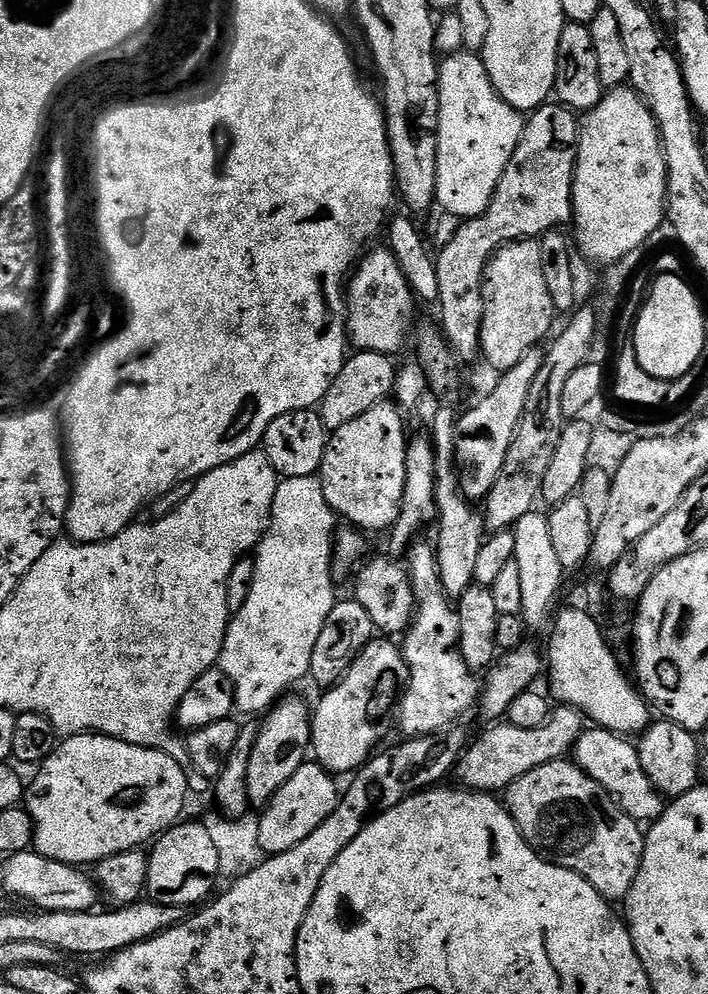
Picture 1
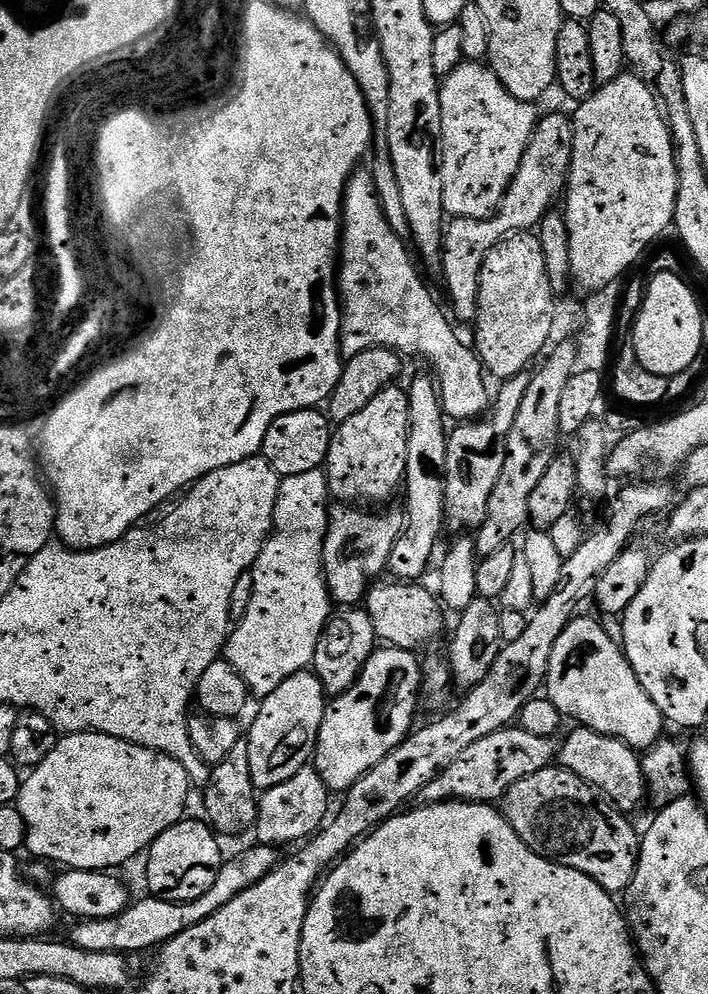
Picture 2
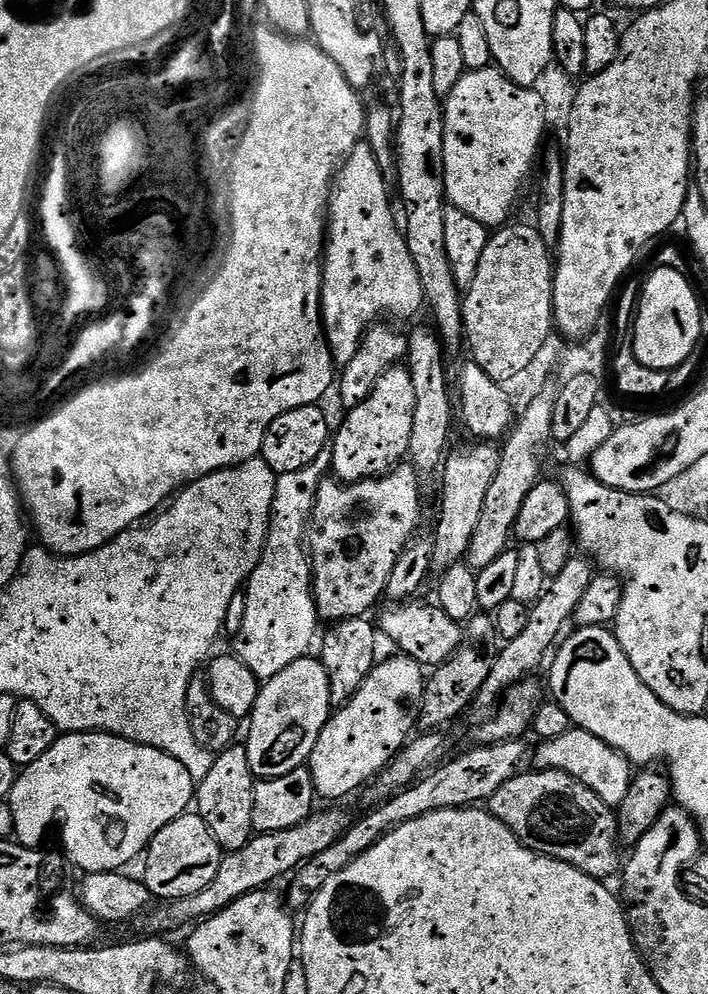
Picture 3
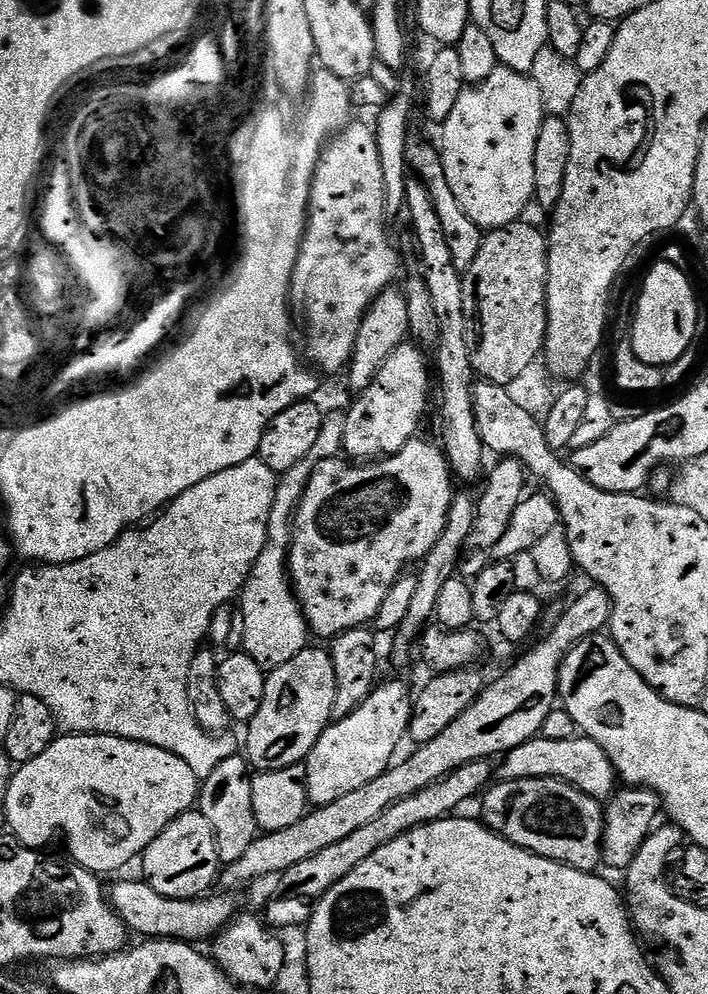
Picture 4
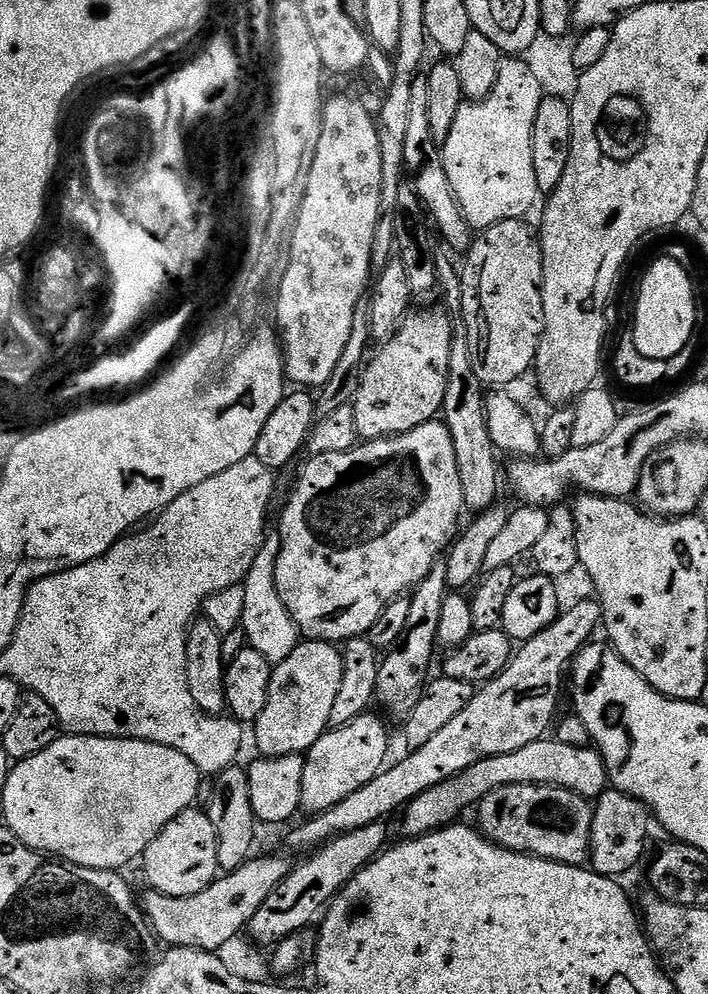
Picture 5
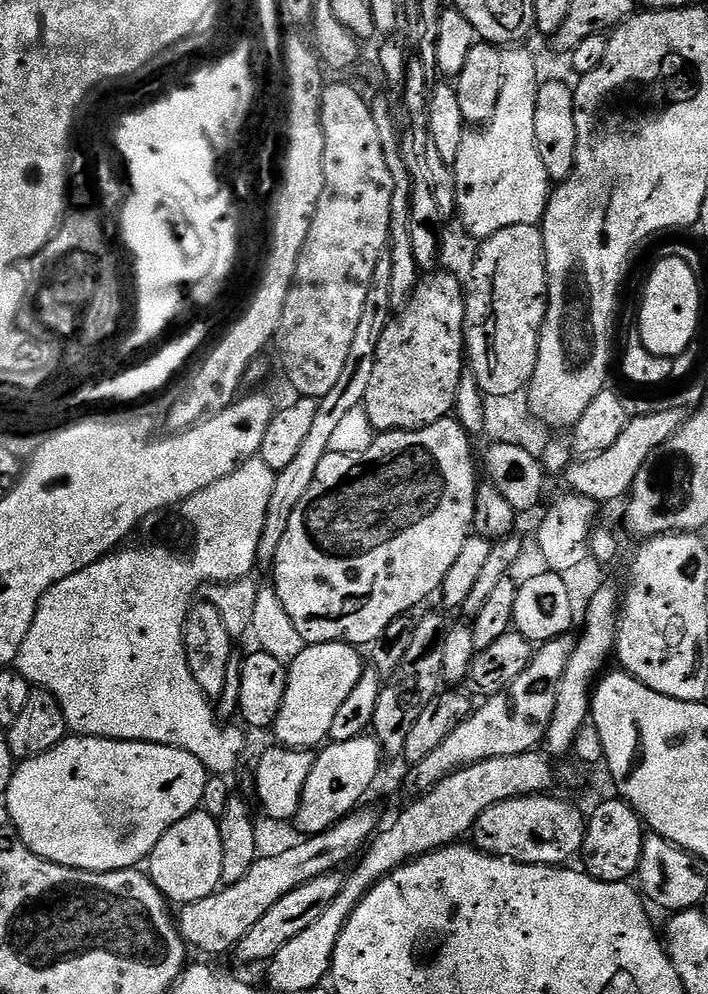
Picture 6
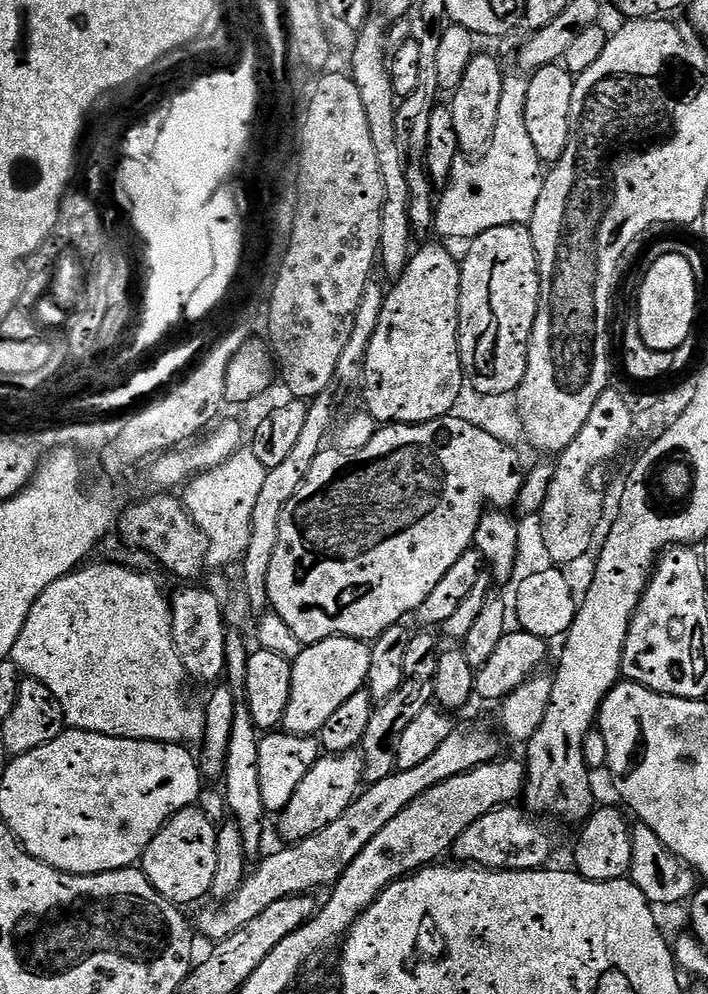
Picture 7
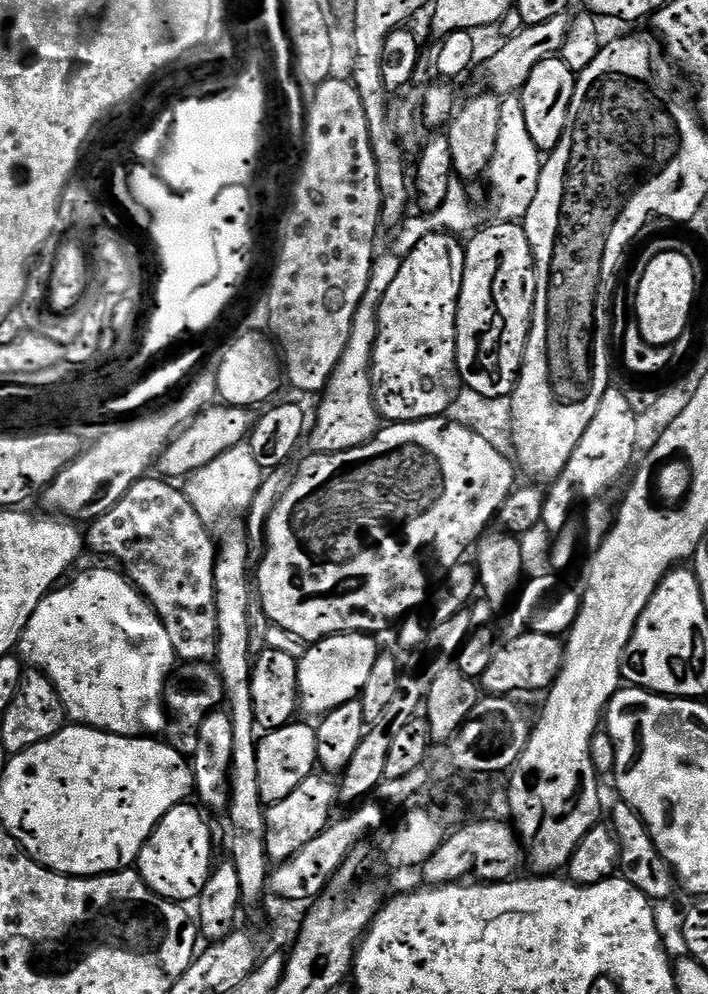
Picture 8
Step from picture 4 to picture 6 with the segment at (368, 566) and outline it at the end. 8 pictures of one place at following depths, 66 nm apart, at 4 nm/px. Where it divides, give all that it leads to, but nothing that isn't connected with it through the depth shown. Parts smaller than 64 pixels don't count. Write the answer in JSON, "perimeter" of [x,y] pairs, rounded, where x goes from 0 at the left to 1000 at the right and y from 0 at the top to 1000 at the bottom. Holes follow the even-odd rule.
{"perimeter":[[[629,421],[603,427],[599,431],[566,433],[562,435],[540,435],[530,440],[525,448],[517,449],[508,456],[472,456],[462,454],[449,465],[444,474],[442,484],[432,495],[422,501],[419,508],[411,513],[403,527],[403,536],[393,547],[388,566],[381,572],[381,578],[390,589],[387,595],[395,603],[410,626],[427,638],[431,649],[438,648],[494,648],[518,650],[542,638],[545,630],[554,624],[569,621],[571,616],[588,612],[605,599],[620,597],[621,589],[630,581],[630,573],[641,569],[641,561],[647,561],[647,553],[660,545],[667,530],[667,514],[672,508],[672,471],[667,468],[667,451],[661,448],[662,436],[651,430],[643,421]]]}

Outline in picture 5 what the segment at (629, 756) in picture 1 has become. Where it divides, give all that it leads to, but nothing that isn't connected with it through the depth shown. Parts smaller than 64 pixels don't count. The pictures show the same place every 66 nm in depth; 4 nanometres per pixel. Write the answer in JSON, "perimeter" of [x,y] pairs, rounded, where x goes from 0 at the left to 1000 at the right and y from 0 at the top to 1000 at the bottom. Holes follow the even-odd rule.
{"perimeter":[[[770,742],[726,755],[726,759],[709,759],[686,763],[657,777],[650,777],[640,785],[624,787],[585,803],[575,813],[569,814],[571,841],[586,843],[600,841],[603,837],[616,837],[636,829],[645,828],[661,812],[686,803],[698,795],[722,789],[770,789],[784,793],[798,793],[832,807],[839,807],[850,798],[860,796],[859,773],[840,752],[812,753],[799,751],[782,742]]]}

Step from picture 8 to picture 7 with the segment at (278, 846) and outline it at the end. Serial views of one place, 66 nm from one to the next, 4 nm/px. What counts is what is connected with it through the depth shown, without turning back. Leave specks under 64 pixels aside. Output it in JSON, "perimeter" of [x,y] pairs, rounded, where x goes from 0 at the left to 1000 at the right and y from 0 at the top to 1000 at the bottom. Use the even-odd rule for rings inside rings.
{"perimeter":[[[507,756],[482,757],[479,759],[458,759],[446,770],[421,787],[421,795],[415,795],[415,803],[394,818],[395,841],[401,847],[431,845],[449,835],[466,831],[472,823],[479,823],[483,815],[496,811],[511,793],[514,779],[514,764]]]}

